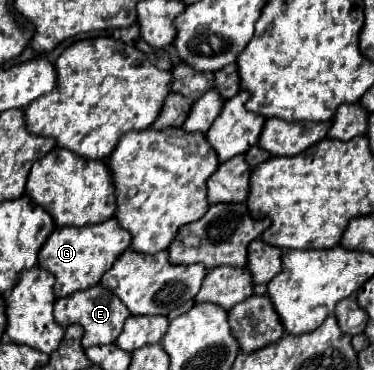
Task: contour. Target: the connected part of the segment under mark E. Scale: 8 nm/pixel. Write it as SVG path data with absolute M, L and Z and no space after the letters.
M98 284L98 286L92 286L88 290L74 292L66 298L58 298L56 306L54 306L54 316L56 316L56 322L64 328L68 324L80 324L84 328L82 344L84 344L84 348L90 348L94 344L100 344L100 346L102 344L112 344L118 338L118 334L122 332L124 320L130 316L130 312L120 302L120 298L116 294L112 294L112 290Z

